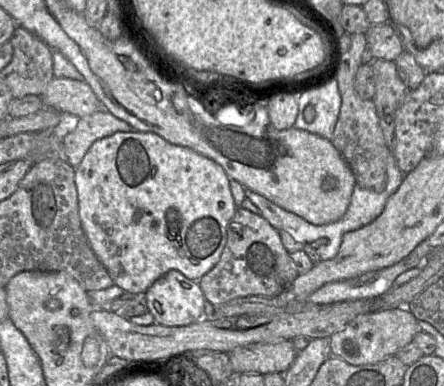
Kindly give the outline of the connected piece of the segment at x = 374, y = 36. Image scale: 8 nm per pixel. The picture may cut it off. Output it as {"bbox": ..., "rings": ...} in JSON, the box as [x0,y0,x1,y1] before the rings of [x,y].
{"bbox":[366,23,404,61],"rings":[[[388,23],[371,25],[366,40],[375,59],[394,61],[404,51],[399,37]]]}

